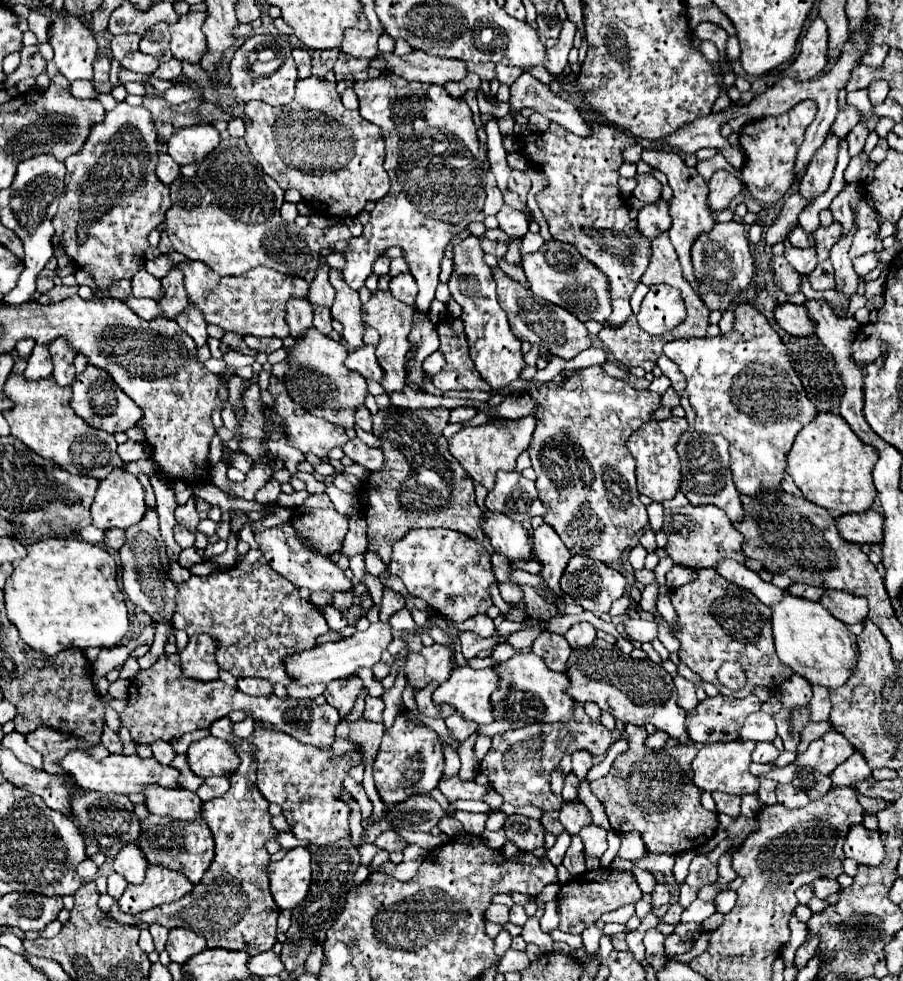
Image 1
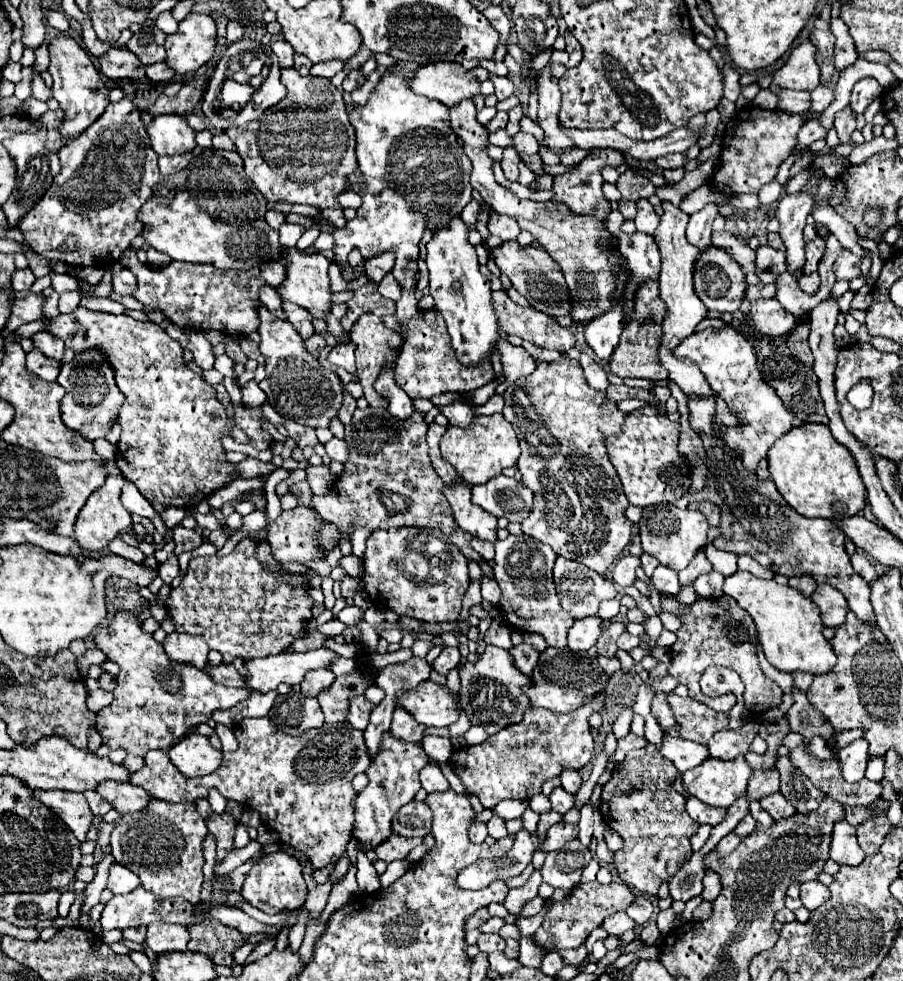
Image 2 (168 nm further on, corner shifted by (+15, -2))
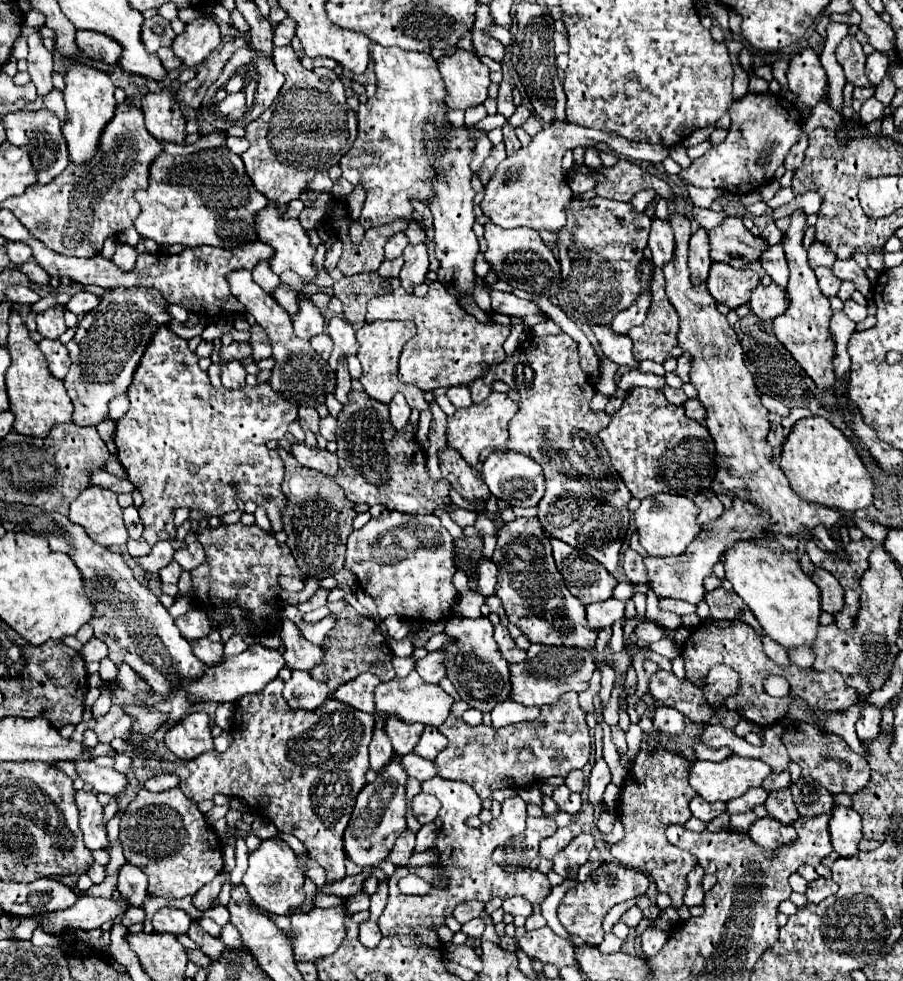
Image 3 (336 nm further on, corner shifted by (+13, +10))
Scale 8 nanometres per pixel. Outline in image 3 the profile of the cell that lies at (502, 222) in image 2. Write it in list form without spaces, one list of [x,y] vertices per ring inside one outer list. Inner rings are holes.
[[[573,124],[545,126],[537,136],[531,138],[529,146],[523,146],[519,152],[499,162],[499,166],[495,168],[495,172],[491,174],[485,186],[485,198],[481,202],[483,214],[503,228],[529,226],[529,228],[547,230],[553,234],[563,230],[567,222],[565,206],[571,200],[571,188],[567,184],[567,176],[563,174],[561,158],[567,152],[567,146],[571,148],[591,146],[593,134],[601,134],[601,142],[615,148],[613,136],[593,130],[593,128],[583,128],[583,126],[573,126]],[[549,174],[553,174],[559,180],[541,180],[541,176],[549,176]]]

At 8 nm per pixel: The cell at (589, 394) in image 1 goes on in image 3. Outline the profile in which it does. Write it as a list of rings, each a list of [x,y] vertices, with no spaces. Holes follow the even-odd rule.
[[[529,334],[527,340],[515,350],[515,354],[507,356],[503,362],[495,366],[487,366],[483,376],[475,378],[475,382],[469,384],[473,402],[479,402],[479,398],[489,396],[489,386],[493,386],[495,380],[501,380],[509,384],[513,390],[519,392],[519,412],[509,422],[509,442],[507,448],[519,454],[525,454],[539,462],[545,472],[545,494],[539,502],[539,522],[541,526],[553,536],[563,540],[565,544],[583,550],[585,554],[593,556],[597,562],[601,562],[609,574],[615,574],[619,566],[619,550],[623,544],[623,538],[627,534],[629,524],[629,510],[627,504],[631,500],[631,494],[615,468],[611,466],[611,458],[599,440],[599,430],[603,430],[611,416],[605,412],[593,414],[589,408],[591,398],[595,396],[595,388],[589,382],[587,374],[579,366],[579,354],[577,344],[571,336],[533,336]]]

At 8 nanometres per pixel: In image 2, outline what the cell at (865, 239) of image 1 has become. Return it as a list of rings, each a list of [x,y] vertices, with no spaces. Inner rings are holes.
[[[843,248],[843,250],[841,250],[841,254],[839,254],[839,256],[837,256],[837,260],[835,260],[833,272],[835,272],[837,280],[853,280],[855,276],[859,276],[859,274],[861,274],[859,264],[861,264],[859,256],[855,256],[851,250]]]

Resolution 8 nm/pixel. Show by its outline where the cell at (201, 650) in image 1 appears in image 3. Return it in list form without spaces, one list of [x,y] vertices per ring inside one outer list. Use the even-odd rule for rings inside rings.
[[[193,608],[185,616],[179,616],[175,620],[175,624],[177,624],[179,632],[183,634],[183,638],[187,638],[189,642],[209,636],[209,632],[211,632],[211,622],[207,622],[207,612],[199,610],[199,608]]]

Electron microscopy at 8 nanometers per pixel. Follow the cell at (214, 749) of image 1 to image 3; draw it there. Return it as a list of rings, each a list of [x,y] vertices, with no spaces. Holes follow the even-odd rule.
[[[191,712],[165,732],[167,748],[181,760],[193,760],[199,754],[213,750],[209,716],[205,712]]]

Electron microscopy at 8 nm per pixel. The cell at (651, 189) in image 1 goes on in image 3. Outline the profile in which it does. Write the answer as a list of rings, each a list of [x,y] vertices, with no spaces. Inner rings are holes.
[[[653,218],[649,248],[653,250],[653,264],[655,266],[661,268],[665,262],[671,260],[671,256],[675,252],[675,236],[673,236],[673,228],[667,220]]]

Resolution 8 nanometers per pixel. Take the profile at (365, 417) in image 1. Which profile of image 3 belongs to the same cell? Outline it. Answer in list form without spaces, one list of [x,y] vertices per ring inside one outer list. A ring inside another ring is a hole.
[[[339,358],[339,368],[337,368],[337,386],[335,386],[335,398],[345,404],[347,396],[351,392],[351,376],[347,370],[347,362],[345,358]]]

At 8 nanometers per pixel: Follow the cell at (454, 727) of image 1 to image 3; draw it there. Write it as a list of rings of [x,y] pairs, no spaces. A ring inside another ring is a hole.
[[[425,726],[425,730],[423,730],[423,734],[421,734],[413,752],[421,758],[433,760],[445,746],[447,746],[447,738],[443,738],[443,734],[437,728]]]

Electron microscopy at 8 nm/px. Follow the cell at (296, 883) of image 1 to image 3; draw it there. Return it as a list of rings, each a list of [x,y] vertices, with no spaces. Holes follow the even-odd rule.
[[[281,838],[261,840],[261,844],[249,854],[249,868],[243,876],[243,884],[247,886],[251,900],[271,914],[289,916],[295,908],[299,908],[305,902],[303,872],[299,870],[295,852]]]

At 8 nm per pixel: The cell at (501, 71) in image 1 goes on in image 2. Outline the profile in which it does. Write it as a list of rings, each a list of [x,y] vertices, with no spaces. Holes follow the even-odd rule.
[[[489,74],[489,80],[493,82],[495,86],[495,96],[497,100],[505,100],[513,94],[513,82],[507,78],[507,76],[495,76],[495,74]]]

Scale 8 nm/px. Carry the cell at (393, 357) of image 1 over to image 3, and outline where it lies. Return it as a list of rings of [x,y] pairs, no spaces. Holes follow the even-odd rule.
[[[377,320],[377,322],[371,322],[371,324],[365,324],[357,330],[357,342],[359,342],[359,352],[357,352],[357,358],[363,366],[363,374],[361,374],[361,384],[363,384],[363,390],[375,398],[377,402],[383,402],[383,404],[389,404],[391,398],[397,394],[397,392],[403,392],[409,406],[411,408],[417,408],[419,412],[427,408],[427,402],[423,398],[423,392],[415,386],[405,386],[403,382],[399,382],[397,374],[399,374],[399,354],[405,346],[407,340],[411,340],[415,336],[415,326],[411,322],[383,322],[383,320]]]

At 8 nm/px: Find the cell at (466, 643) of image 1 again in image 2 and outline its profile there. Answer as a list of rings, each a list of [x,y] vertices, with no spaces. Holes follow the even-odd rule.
[[[445,646],[443,652],[437,656],[437,660],[433,662],[433,668],[439,672],[439,674],[447,674],[451,668],[455,668],[461,660],[461,654],[459,654],[459,648],[449,648]]]

